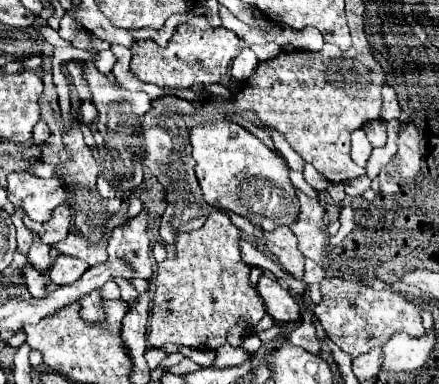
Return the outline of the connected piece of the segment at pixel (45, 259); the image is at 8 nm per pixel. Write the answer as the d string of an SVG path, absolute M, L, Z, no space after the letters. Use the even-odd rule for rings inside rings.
M34 238L32 246L28 250L28 258L36 270L46 270L52 264L52 248L48 244L44 244L40 238Z

